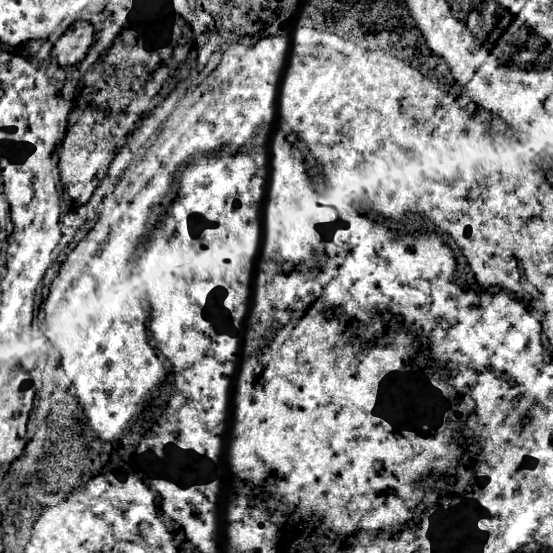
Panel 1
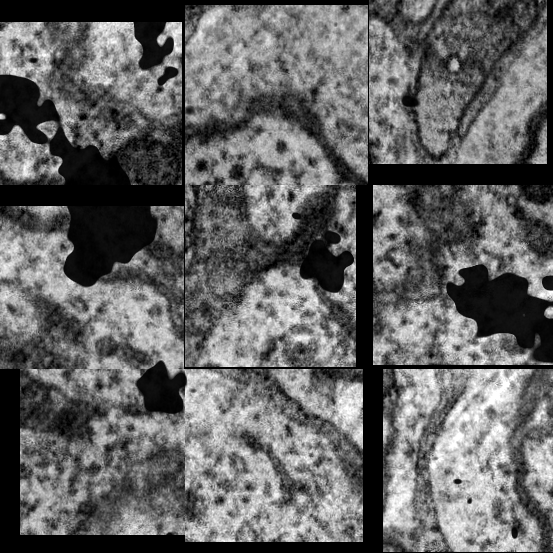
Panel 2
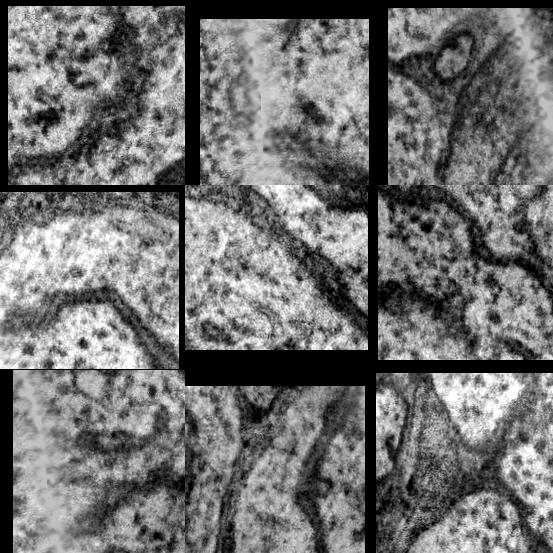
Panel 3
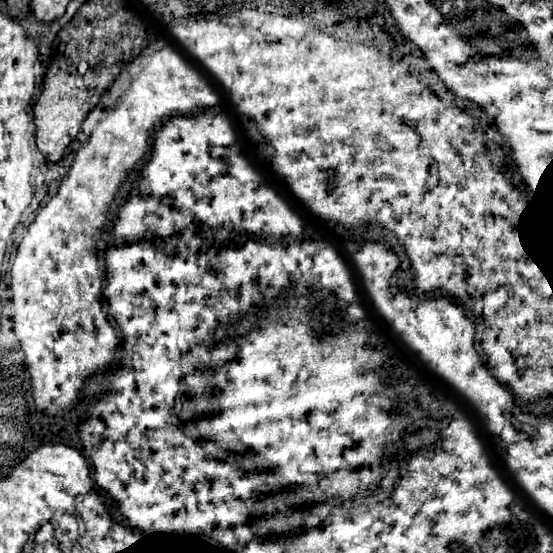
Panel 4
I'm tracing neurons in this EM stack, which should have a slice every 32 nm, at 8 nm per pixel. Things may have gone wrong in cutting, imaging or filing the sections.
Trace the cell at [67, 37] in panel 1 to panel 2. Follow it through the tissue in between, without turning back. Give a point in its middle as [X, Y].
[417, 5]

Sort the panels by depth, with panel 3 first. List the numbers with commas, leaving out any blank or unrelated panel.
3, 1, 4, 2

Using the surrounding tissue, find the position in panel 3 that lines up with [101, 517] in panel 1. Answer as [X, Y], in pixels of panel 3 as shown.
[473, 534]

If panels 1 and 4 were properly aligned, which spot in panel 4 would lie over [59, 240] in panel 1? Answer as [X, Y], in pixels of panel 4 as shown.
[30, 199]

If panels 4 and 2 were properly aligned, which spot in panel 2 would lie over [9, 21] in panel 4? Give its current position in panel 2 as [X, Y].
[380, 21]

